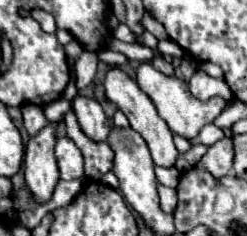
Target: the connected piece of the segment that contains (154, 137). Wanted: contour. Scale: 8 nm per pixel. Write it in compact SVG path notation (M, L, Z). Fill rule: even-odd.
M111 68L111 70L105 74L105 82L103 82L103 84L105 84L107 98L127 116L131 128L137 130L137 132L143 136L143 140L147 142L147 146L149 146L149 150L151 150L153 162L155 162L157 166L165 166L165 168L173 166L175 160L177 160L177 156L179 156L179 152L177 152L177 148L175 148L175 144L173 144L171 130L169 130L167 122L157 114L157 108L153 106L153 100L151 100L143 90L139 90L137 82L135 82L127 72L123 72L121 68Z

